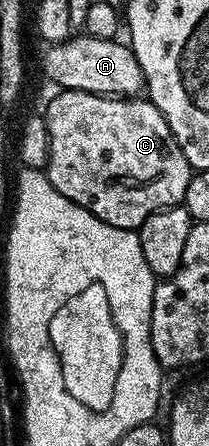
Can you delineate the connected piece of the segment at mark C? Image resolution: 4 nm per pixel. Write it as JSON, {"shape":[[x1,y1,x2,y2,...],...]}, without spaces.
{"shape":[[60,89,59,95,45,109,51,143,49,160,45,167,47,178,73,204,81,204,93,216,113,224,113,228,138,231,139,225,153,212,170,206,178,206,187,197,189,180,193,173,185,152,171,135,165,116,150,100,135,102,131,96,90,94,80,90]]}

